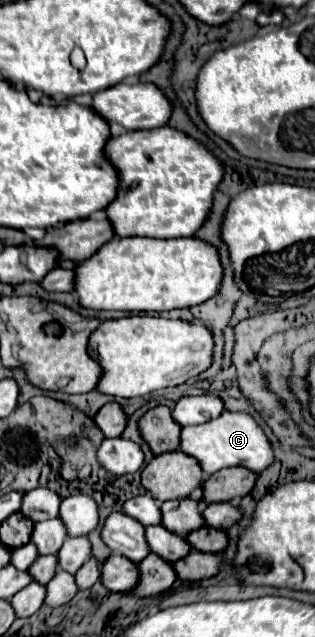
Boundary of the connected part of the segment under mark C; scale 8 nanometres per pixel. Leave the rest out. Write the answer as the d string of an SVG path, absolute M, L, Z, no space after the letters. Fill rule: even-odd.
M222 412L222 416L210 422L184 426L180 432L180 450L198 460L204 476L210 476L230 466L242 466L250 468L252 472L262 472L266 466L274 462L270 442L264 436L262 428L258 428L254 418L244 412Z

